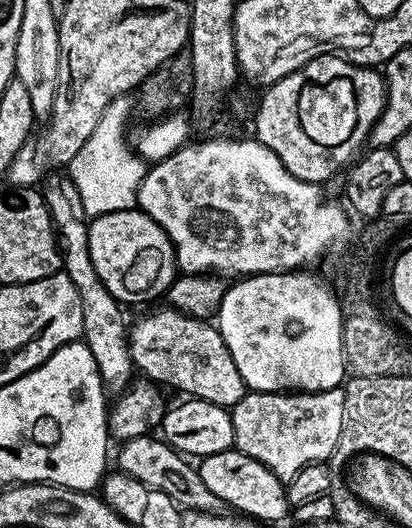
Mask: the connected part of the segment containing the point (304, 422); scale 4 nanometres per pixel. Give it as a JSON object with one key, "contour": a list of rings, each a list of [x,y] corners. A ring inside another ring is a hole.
{"contour":[[[340,387],[322,392],[246,391],[233,409],[233,442],[236,451],[263,462],[283,482],[308,464],[328,461],[343,430],[345,393]]]}

